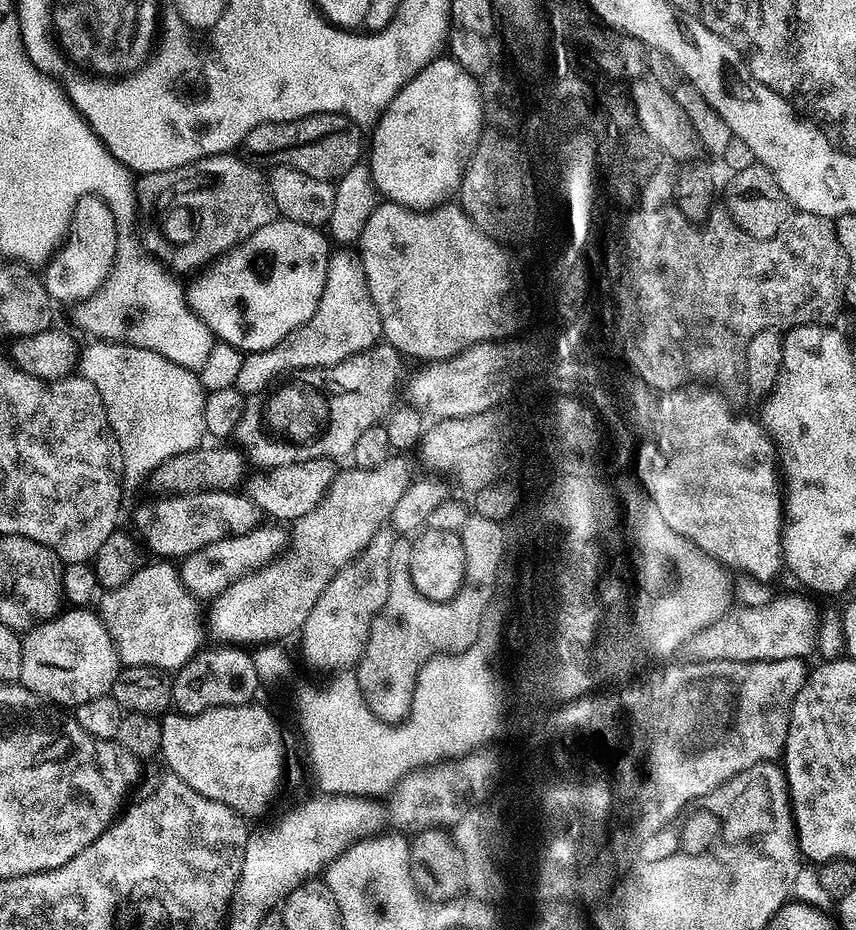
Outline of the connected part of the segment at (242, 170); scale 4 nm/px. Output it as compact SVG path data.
M208 156L205 160L195 160L192 164L174 170L145 172L135 181L138 210L146 210L146 214L152 214L154 218L160 219L159 231L168 243L162 256L173 269L199 269L245 240L250 234L254 234L254 230L262 230L262 226L277 219L278 213L268 189L265 173L247 159L237 156Z

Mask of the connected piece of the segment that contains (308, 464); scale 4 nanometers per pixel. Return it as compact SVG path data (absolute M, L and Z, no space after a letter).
M307 460L306 462L294 462L290 466L278 466L256 470L243 481L243 495L258 506L258 510L265 517L273 516L273 521L294 522L302 518L302 514L308 514L321 501L328 486L335 478L338 468L332 460Z

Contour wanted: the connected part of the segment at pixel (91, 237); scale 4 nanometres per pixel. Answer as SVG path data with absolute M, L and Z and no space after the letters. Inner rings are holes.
M84 196L76 203L69 228L68 246L61 247L42 272L44 288L55 303L66 302L68 306L77 304L100 289L116 259L116 228L118 229L117 219L101 198Z

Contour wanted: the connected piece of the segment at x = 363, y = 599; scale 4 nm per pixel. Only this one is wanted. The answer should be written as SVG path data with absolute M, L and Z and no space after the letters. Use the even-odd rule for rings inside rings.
M387 531L376 533L374 539L343 568L314 602L314 610L298 633L300 652L312 668L327 674L355 669L359 664L370 634L370 626L386 602L388 589L388 558L393 537Z

